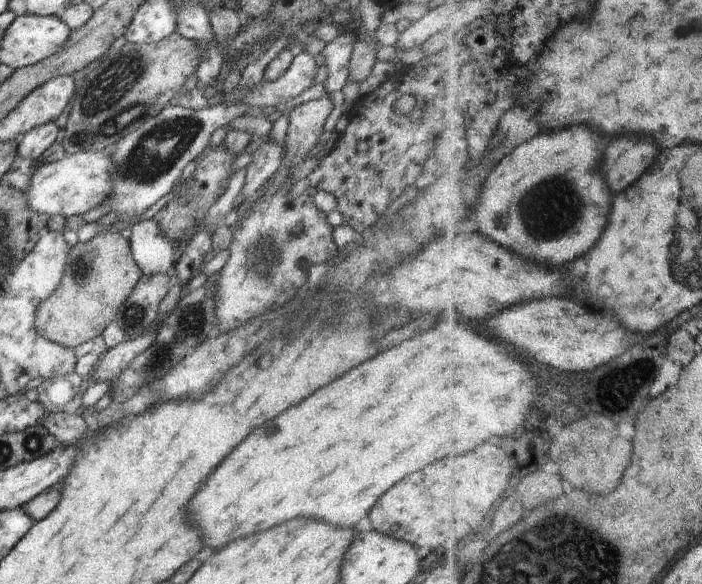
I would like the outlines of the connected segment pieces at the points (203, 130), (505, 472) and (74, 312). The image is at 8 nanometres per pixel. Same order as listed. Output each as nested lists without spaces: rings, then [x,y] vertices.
[[[242,101],[217,102],[198,110],[168,104],[155,117],[143,118],[136,130],[108,150],[108,156],[113,160],[113,191],[101,205],[116,212],[119,221],[142,214],[171,192],[186,165],[209,146],[212,134],[221,126],[228,126],[234,118],[246,115],[249,107]]]
[[[484,444],[480,450],[460,458],[450,456],[426,466],[392,486],[370,510],[368,518],[374,531],[410,543],[425,555],[444,544],[458,544],[476,532],[492,506],[508,490],[512,460],[500,446]]]
[[[104,231],[85,243],[78,243],[71,247],[60,286],[35,312],[35,327],[38,334],[67,349],[75,349],[82,342],[102,335],[103,330],[116,320],[117,311],[126,302],[142,275],[140,267],[133,259],[129,240],[120,232]]]

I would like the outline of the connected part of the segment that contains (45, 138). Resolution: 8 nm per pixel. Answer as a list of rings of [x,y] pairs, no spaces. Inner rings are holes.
[[[48,123],[28,131],[17,146],[17,155],[21,156],[24,162],[36,162],[54,144],[58,133],[59,129],[55,123]]]

